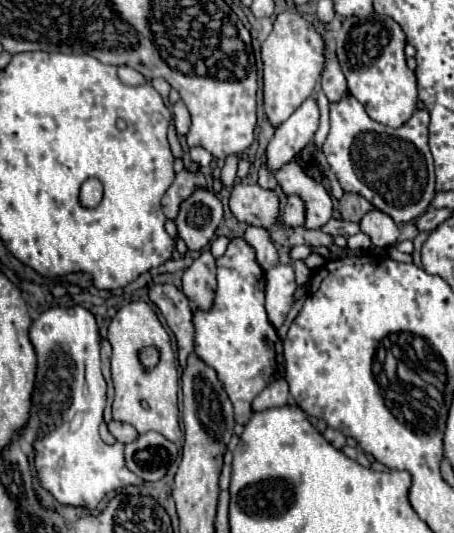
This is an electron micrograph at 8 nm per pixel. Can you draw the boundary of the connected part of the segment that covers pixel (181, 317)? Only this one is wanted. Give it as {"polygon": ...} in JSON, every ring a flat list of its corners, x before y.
{"polygon":[[149,283,149,301,159,307,165,315,167,325,171,327,177,339,179,363,185,365,185,357,193,353,193,323,191,323,191,305,181,289,169,283]]}

